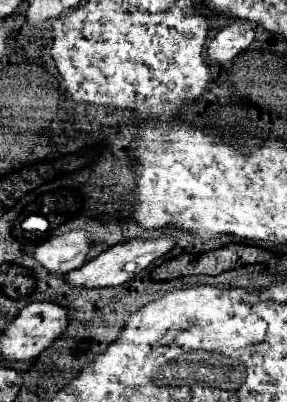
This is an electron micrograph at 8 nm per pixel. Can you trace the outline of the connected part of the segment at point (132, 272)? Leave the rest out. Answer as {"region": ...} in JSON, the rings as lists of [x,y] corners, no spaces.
{"region":[[[164,234],[160,238],[154,240],[144,240],[144,238],[136,238],[136,240],[128,240],[122,244],[116,244],[112,248],[108,248],[106,252],[102,252],[100,256],[96,256],[94,260],[86,262],[82,268],[68,272],[68,282],[72,286],[88,286],[88,288],[104,288],[104,286],[118,286],[124,284],[128,280],[132,280],[134,276],[138,276],[142,270],[146,270],[154,260],[166,256],[172,248],[176,246],[176,238],[172,234]]]}

